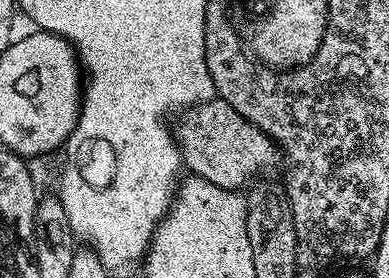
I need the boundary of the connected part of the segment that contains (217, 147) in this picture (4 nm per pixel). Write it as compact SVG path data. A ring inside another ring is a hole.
M215 97L189 108L183 115L186 116L178 131L176 127L176 142L182 153L182 162L191 176L220 185L220 189L241 192L255 182L254 175L280 163L278 144L259 127L252 125L252 121L236 113L228 101Z

